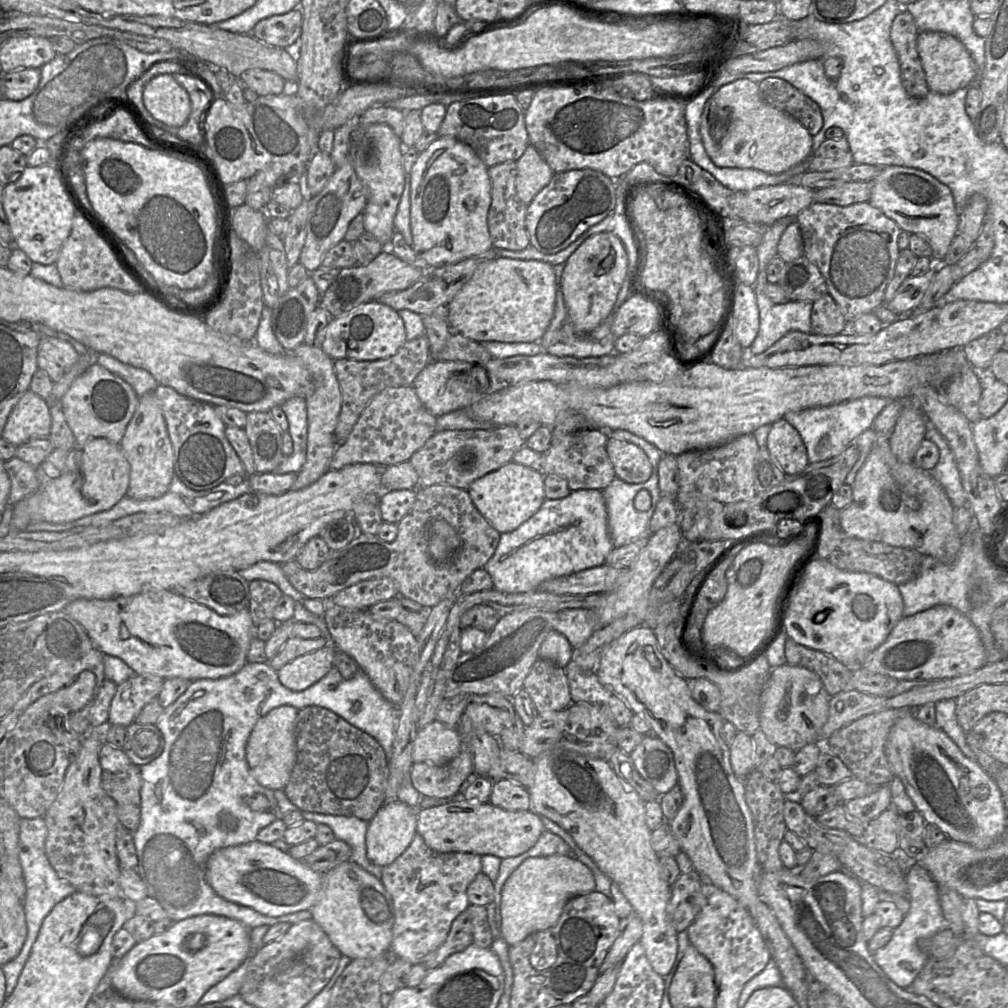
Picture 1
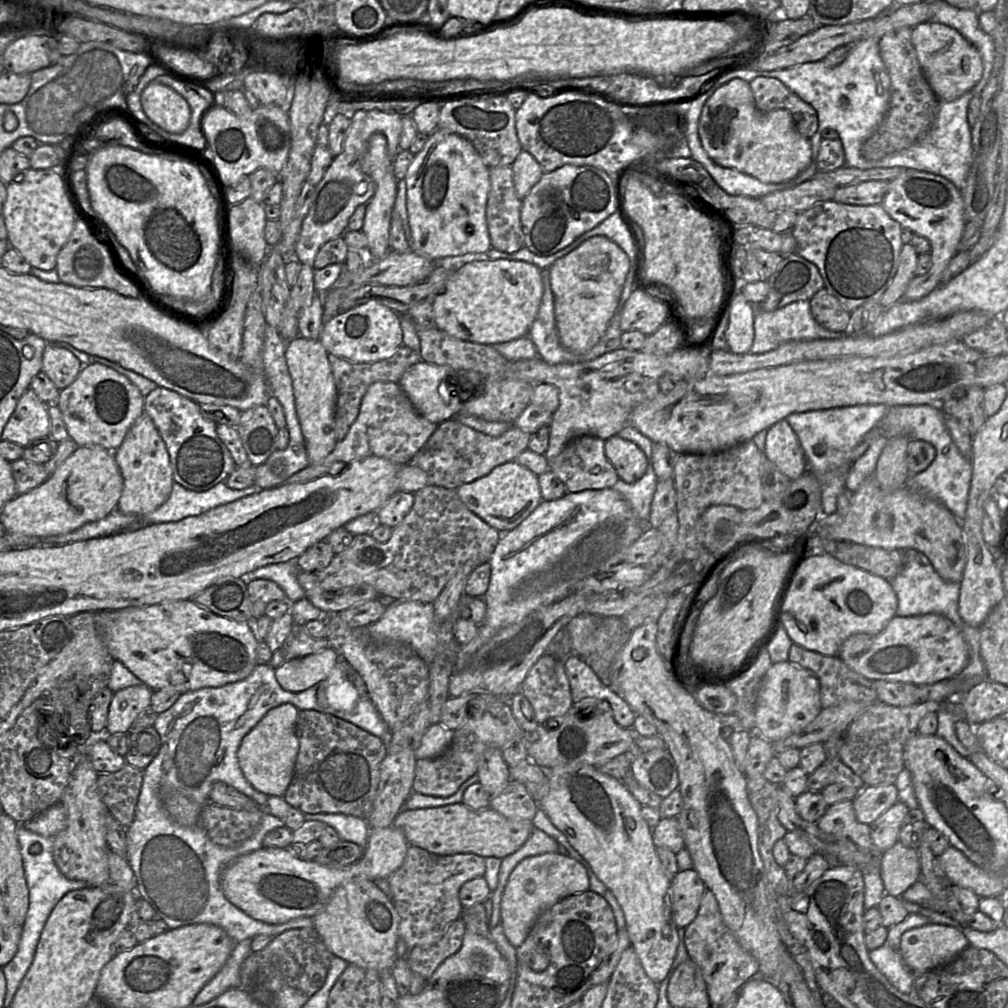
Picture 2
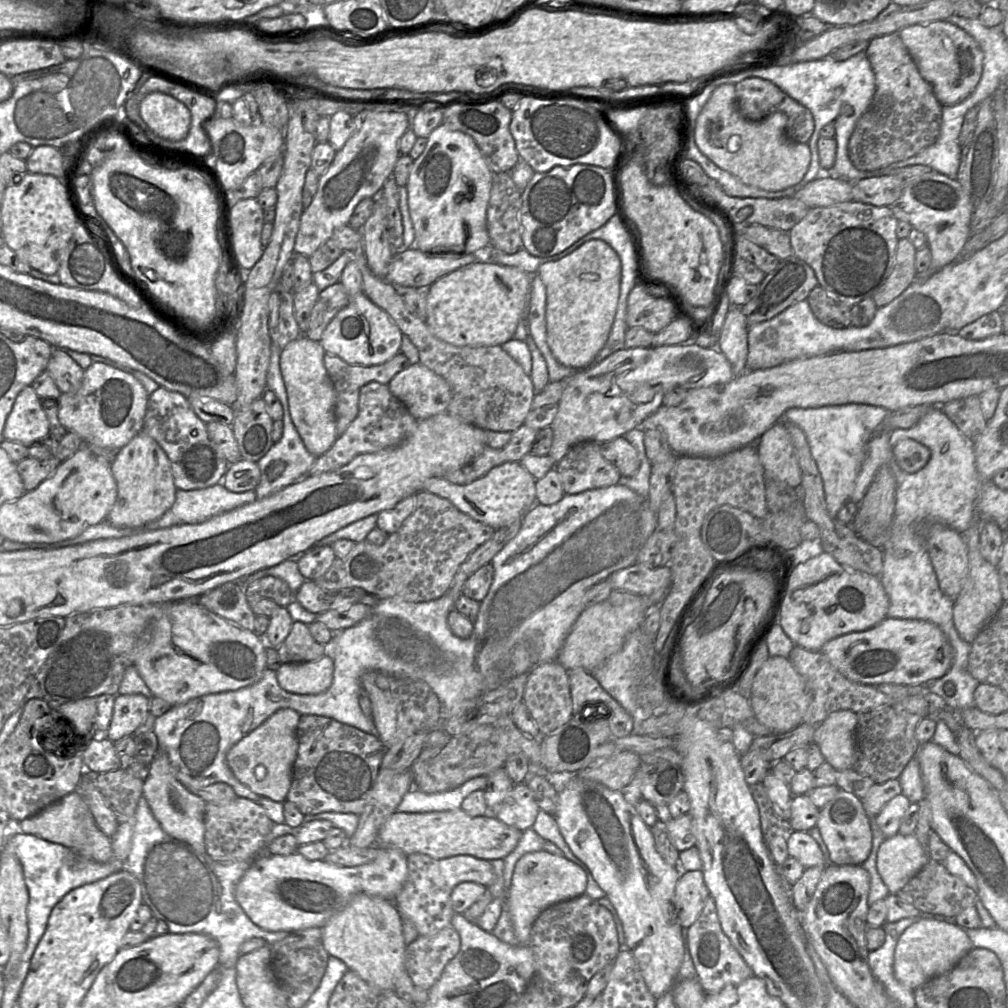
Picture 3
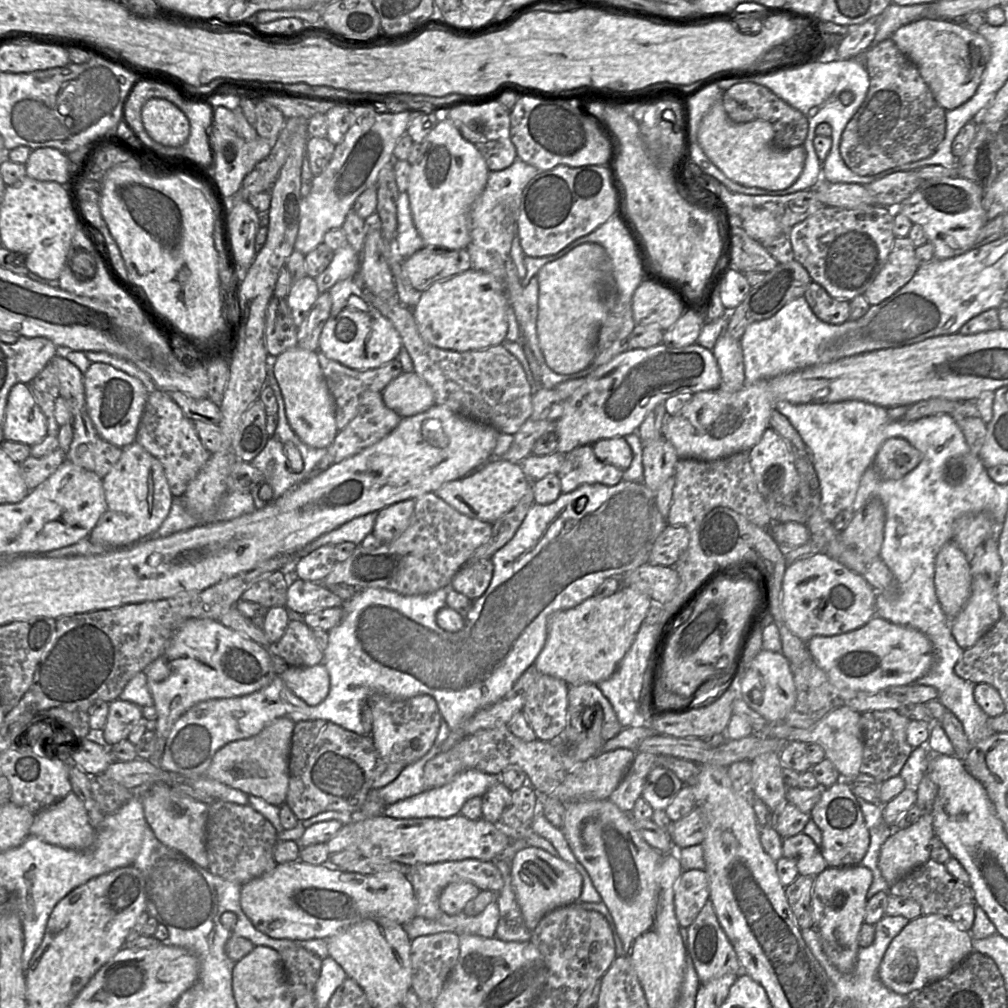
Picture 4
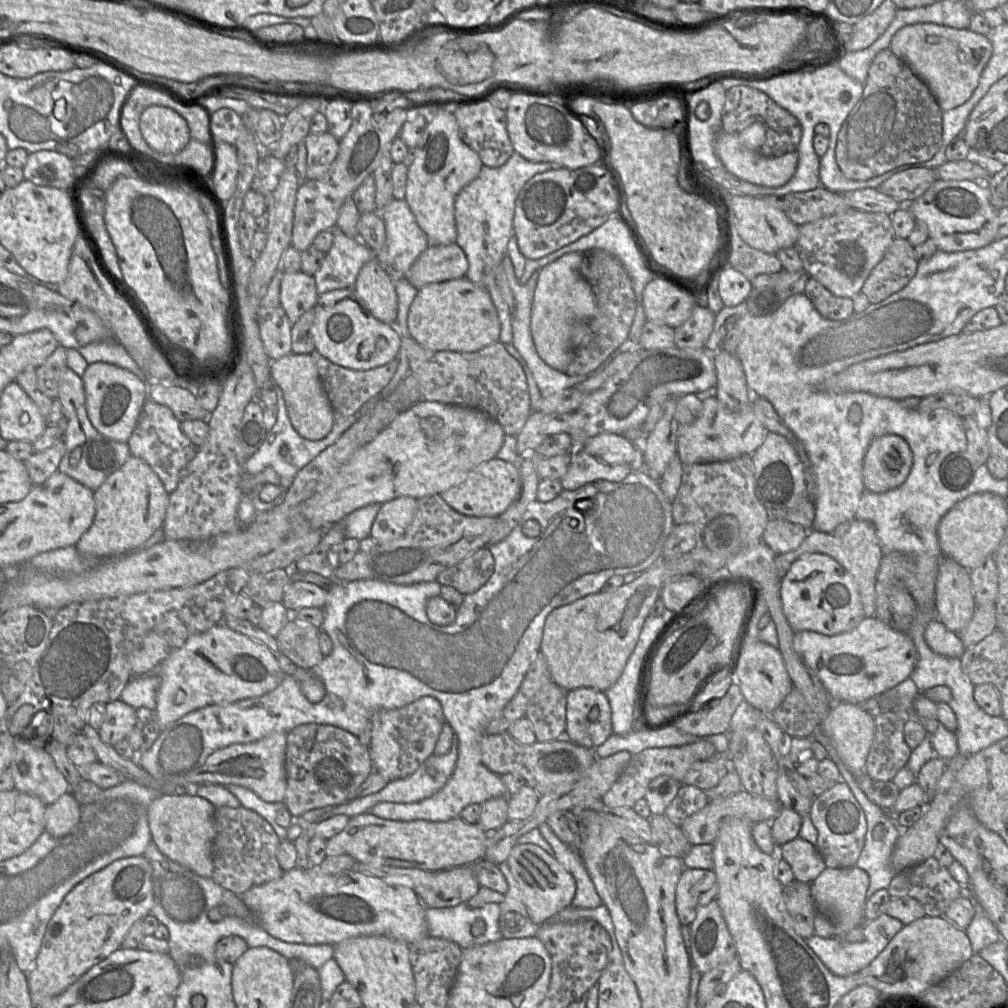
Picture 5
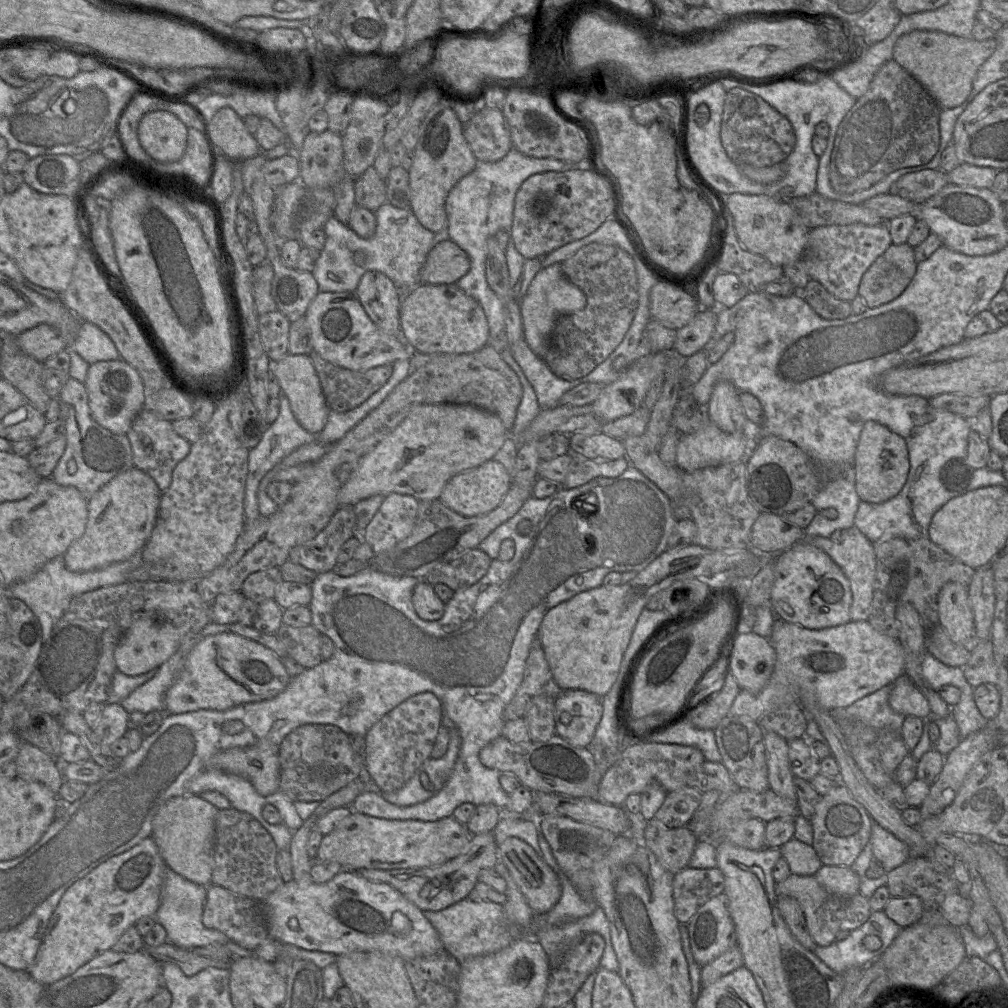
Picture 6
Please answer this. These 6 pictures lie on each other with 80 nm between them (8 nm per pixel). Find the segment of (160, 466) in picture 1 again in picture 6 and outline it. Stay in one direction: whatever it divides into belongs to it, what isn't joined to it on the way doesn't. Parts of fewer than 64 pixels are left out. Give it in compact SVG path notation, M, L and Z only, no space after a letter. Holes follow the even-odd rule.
M137 467L114 476L88 499L85 531L63 555L66 567L73 572L87 572L138 559L155 526L160 497L153 478Z

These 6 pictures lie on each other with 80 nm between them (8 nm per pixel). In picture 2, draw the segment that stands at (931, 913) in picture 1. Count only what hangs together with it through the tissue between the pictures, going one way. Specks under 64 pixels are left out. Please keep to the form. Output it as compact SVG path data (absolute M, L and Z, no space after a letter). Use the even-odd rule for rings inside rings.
M909 914L905 920L888 928L887 939L881 947L869 951L869 957L877 969L904 994L914 993L915 976L902 959L901 937L906 931L928 923L929 919L922 915Z

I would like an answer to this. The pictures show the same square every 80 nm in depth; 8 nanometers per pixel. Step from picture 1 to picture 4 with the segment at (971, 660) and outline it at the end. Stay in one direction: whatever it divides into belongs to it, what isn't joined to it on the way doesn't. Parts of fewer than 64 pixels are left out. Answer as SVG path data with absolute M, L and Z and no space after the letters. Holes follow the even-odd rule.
M877 614L856 630L835 636L814 636L806 646L814 662L836 687L868 693L913 684L934 663L933 644L924 633L893 624Z

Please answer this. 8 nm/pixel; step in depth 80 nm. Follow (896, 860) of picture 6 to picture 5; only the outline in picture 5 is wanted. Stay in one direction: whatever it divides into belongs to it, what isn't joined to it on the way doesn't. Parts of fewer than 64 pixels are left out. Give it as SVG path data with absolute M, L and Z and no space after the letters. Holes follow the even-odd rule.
M839 765L839 770L841 774L841 780L847 783L847 785L850 787L853 795L862 807L867 821L865 844L855 866L866 871L869 875L869 887L866 892L866 897L868 899L876 891L880 889L887 889L892 878L896 874L896 871L892 866L891 856L902 829L895 821L896 815L891 815L887 810L872 802L865 795L859 786L857 777L855 777L842 765Z

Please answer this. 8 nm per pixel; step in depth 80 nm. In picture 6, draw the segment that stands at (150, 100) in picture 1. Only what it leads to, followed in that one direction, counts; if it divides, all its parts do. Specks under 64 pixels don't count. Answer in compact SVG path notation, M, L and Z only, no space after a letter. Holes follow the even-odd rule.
M155 110L146 113L138 125L138 140L155 161L178 161L186 150L187 126L173 113Z

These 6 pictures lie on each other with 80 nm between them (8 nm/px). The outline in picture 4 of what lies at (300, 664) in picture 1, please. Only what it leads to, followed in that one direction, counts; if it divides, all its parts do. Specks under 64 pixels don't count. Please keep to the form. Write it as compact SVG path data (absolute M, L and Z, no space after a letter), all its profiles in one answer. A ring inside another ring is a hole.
M323 663L311 667L289 666L280 677L297 697L310 706L320 704L329 693L330 677Z

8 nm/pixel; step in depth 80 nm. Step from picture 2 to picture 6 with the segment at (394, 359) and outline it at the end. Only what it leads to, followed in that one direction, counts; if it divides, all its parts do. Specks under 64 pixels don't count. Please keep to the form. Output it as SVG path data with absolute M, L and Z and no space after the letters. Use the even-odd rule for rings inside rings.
M318 353L309 354L331 411L352 410L378 391L391 377L393 364L367 371L353 371L334 365Z

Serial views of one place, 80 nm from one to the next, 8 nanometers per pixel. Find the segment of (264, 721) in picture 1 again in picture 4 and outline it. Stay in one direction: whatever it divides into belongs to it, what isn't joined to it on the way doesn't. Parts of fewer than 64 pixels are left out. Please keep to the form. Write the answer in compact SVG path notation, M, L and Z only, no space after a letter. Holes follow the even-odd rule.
M282 717L267 725L259 734L243 740L233 741L219 749L214 755L205 776L247 795L260 797L267 803L286 804L289 786L289 761L295 723Z

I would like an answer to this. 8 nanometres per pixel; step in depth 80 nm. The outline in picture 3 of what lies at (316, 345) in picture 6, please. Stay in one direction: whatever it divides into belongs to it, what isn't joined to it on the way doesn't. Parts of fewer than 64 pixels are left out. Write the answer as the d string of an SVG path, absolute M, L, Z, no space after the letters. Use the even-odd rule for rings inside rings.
M351 256L339 281L348 293L349 303L335 315L322 334L319 342L325 352L351 365L374 366L390 360L400 352L403 333L390 315L365 295L357 259Z

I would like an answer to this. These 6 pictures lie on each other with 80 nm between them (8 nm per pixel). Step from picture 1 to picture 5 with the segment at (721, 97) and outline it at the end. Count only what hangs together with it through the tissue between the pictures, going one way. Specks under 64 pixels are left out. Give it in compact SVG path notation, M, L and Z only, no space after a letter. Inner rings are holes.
M755 122L739 133L726 133L720 129L715 138L715 152L724 167L740 180L758 186L780 187L795 174L798 165L797 150L780 157L765 157L760 148L766 139L763 123Z

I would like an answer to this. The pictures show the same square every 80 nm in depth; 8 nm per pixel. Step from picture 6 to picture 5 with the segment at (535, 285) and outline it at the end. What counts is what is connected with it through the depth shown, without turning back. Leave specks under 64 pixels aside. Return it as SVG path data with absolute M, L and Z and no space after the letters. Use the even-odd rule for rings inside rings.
M570 252L543 267L532 300L531 335L537 353L548 366L561 372L566 371L573 357L572 327L596 312L593 290L580 273L585 253Z

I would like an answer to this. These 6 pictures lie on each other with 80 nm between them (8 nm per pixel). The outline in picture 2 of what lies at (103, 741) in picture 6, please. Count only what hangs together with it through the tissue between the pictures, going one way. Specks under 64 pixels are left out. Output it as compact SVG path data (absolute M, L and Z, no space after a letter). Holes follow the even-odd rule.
M145 684L114 693L107 719L109 734L129 733L138 715L151 706L153 690Z

